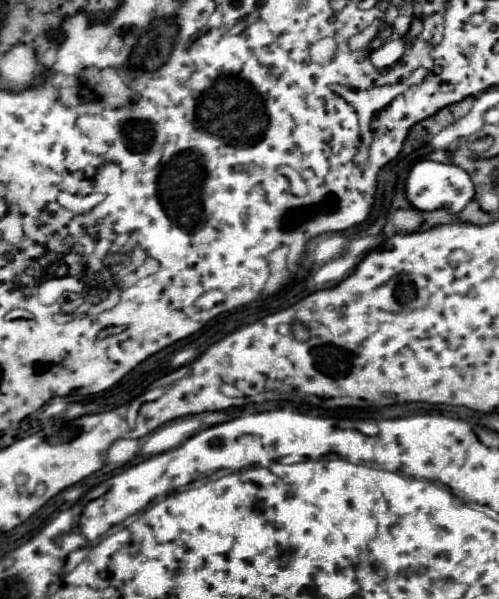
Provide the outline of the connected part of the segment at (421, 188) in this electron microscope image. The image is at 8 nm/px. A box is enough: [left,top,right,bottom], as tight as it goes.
[404,160,475,212]

